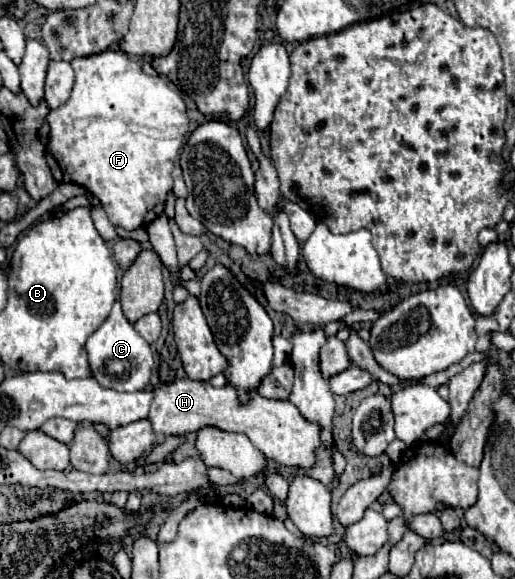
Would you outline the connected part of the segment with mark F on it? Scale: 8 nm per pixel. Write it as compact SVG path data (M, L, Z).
M106 50L106 52L100 52L100 54L76 58L76 60L72 60L72 68L76 72L76 84L74 84L74 90L72 90L68 102L64 106L60 106L58 110L50 110L50 114L46 118L46 122L50 124L50 142L46 146L46 160L48 160L48 166L52 170L52 176L54 176L56 182L64 180L64 182L80 184L88 192L96 194L102 202L104 212L108 214L108 220L114 226L120 226L124 230L136 230L136 228L148 226L152 220L156 220L164 212L166 196L172 190L172 176L170 174L172 174L174 162L180 156L180 148L182 148L182 144L186 142L186 136L188 136L188 114L186 114L186 104L184 104L181 91L164 75L148 76L148 74L144 74L142 68L140 68L140 62L128 58L120 50L118 52Z

